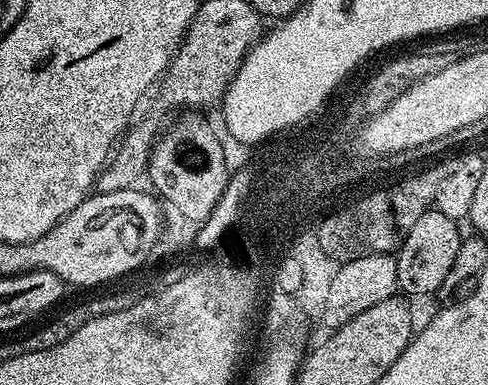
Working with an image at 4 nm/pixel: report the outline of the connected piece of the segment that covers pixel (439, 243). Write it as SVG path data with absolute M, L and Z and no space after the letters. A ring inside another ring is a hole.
M434 208L417 217L417 222L409 228L395 254L399 290L404 295L442 291L445 276L449 276L451 271L453 256L457 256L459 251L461 241L459 226L458 221L452 220L449 216L445 216L445 212Z

